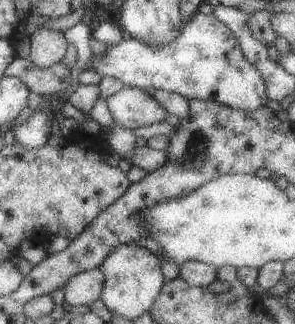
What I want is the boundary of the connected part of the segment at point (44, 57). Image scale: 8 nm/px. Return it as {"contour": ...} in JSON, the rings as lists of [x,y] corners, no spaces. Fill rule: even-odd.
{"contour":[[[46,27],[36,29],[30,37],[31,51],[28,59],[38,67],[47,69],[61,62],[67,53],[68,41],[63,33]]]}

